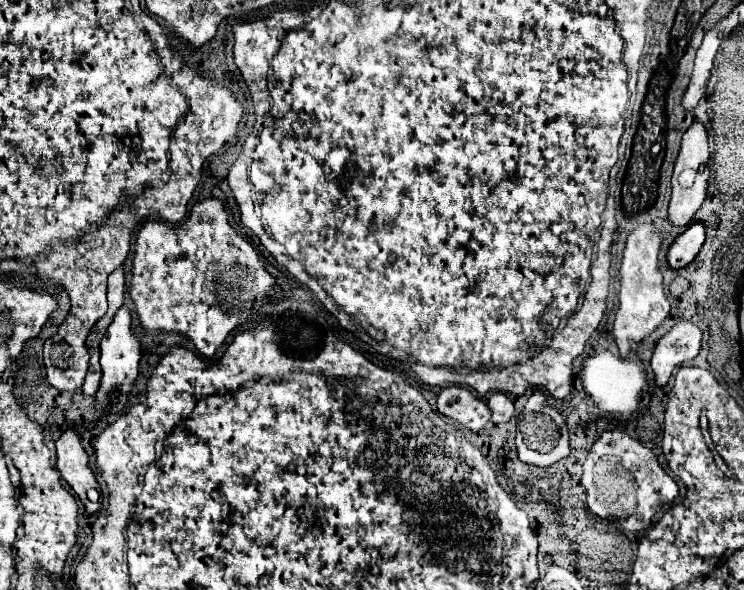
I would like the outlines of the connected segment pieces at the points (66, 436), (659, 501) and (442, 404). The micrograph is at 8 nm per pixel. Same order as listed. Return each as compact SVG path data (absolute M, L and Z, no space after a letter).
M66 430L58 440L56 440L56 452L58 452L58 462L56 468L60 470L62 478L70 484L70 488L78 494L82 504L86 506L88 514L98 512L100 504L94 504L86 498L86 492L90 488L96 488L96 476L90 468L88 454L80 442L80 434L76 430Z
M604 432L592 446L586 462L582 484L588 492L588 508L592 514L614 522L626 532L648 530L658 510L678 498L676 482L662 470L652 450L624 432Z
M460 386L444 388L436 398L436 408L442 416L464 424L472 432L482 430L484 424L490 422L488 404Z

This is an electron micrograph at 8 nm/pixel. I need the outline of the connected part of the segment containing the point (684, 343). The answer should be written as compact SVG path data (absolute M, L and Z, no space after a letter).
M678 322L668 334L664 334L652 354L650 366L654 372L654 384L666 386L674 368L692 360L700 352L702 332L690 322Z

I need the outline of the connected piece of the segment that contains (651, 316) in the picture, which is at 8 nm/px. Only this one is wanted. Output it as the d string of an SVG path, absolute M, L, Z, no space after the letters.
M650 222L638 226L626 240L626 248L620 264L618 310L612 326L612 336L618 344L622 358L628 358L628 354L632 352L630 342L638 344L646 340L670 312L670 302L662 286L662 274L658 272L658 250L660 250L660 234Z

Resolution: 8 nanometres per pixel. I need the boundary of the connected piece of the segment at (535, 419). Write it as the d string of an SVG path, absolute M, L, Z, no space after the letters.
M536 390L522 414L518 416L518 432L516 432L516 450L518 450L518 458L524 464L532 464L532 466L540 466L540 468L548 468L552 464L556 464L558 460L566 458L570 454L570 442L568 442L568 428L566 428L566 420L562 418L560 412L556 412L548 402L542 390Z

